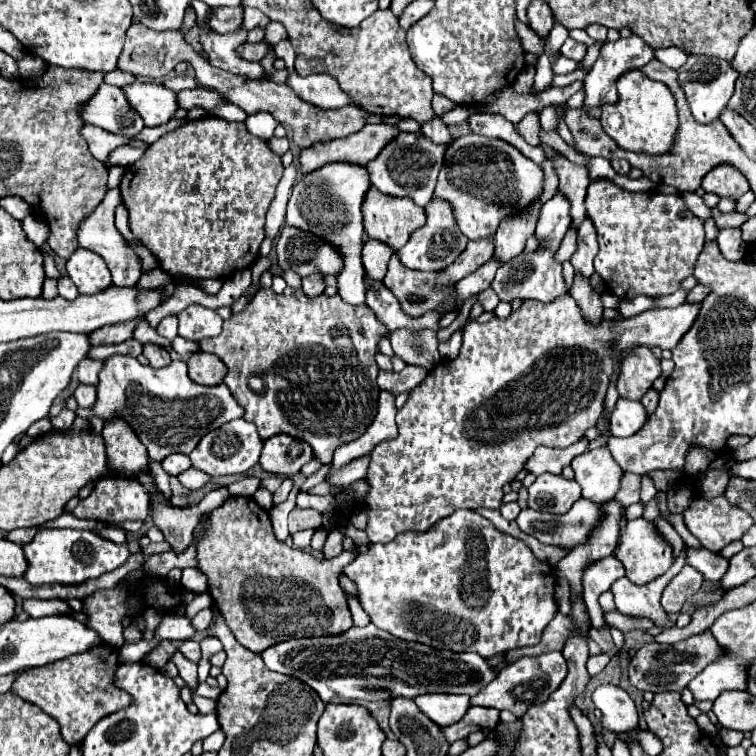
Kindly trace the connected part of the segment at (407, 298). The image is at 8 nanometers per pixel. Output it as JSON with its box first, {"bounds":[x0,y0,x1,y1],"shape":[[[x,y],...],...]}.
{"bounds":[384,251,452,317],"shape":[[[394,251],[390,257],[388,273],[384,277],[384,285],[398,297],[402,309],[410,317],[418,317],[438,307],[442,301],[450,301],[452,287],[440,293],[432,293],[434,279],[436,273],[406,269],[402,263],[398,263],[398,251]]]}

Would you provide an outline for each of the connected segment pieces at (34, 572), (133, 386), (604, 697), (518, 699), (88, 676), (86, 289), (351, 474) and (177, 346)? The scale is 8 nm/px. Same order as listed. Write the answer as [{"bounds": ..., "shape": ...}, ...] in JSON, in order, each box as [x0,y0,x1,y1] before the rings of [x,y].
[{"bounds":[22,529,128,585],"shape":[[[42,529],[22,549],[28,559],[24,579],[30,581],[32,585],[46,585],[46,583],[80,585],[88,579],[98,579],[100,575],[114,571],[128,561],[126,545],[116,545],[92,531],[76,531],[76,529]]]},{"bounds":[76,355,244,461],"shape":[[[124,355],[106,359],[104,369],[100,371],[96,405],[92,409],[78,409],[76,415],[84,419],[100,417],[104,423],[122,417],[146,445],[148,455],[154,461],[162,461],[172,453],[188,455],[206,433],[222,427],[226,421],[244,417],[242,407],[234,401],[224,383],[206,387],[190,381],[184,361],[172,361],[162,369],[154,369]]]},{"bounds":[592,683,638,731],"shape":[[[602,683],[592,693],[596,709],[602,711],[602,727],[608,731],[628,731],[638,725],[638,711],[632,697],[618,685]]]},{"bounds":[470,651,566,717],"shape":[[[558,651],[544,653],[540,657],[522,657],[510,665],[506,665],[486,689],[482,689],[478,695],[474,695],[470,699],[470,705],[494,707],[500,711],[508,709],[512,715],[522,717],[530,705],[544,703],[550,697],[550,693],[554,693],[560,687],[564,677],[566,677],[566,661],[564,661],[562,653],[558,653]]]},{"bounds":[12,645,130,745],"shape":[[[100,645],[98,649],[92,649],[88,653],[80,653],[44,667],[28,669],[28,673],[22,673],[16,679],[12,691],[22,699],[38,705],[50,717],[54,717],[60,723],[60,733],[66,739],[66,743],[76,745],[86,737],[86,733],[94,727],[96,721],[100,721],[104,715],[124,709],[130,703],[130,695],[112,685],[116,667],[118,667],[118,649],[106,645],[104,655],[104,647]]]},{"bounds":[66,247,112,293],"shape":[[[78,247],[70,259],[66,261],[68,277],[76,283],[80,293],[98,293],[112,283],[110,271],[98,253],[88,253],[86,249]]]},{"bounds":[328,457,370,487],"shape":[[[362,457],[362,459],[358,459],[358,461],[352,461],[348,467],[340,469],[340,473],[334,473],[334,477],[332,477],[328,483],[338,485],[338,487],[340,487],[340,485],[346,487],[346,485],[350,485],[350,483],[354,483],[354,481],[366,477],[366,473],[368,473],[368,463],[370,463],[370,457]]]},{"bounds":[172,337,198,355],"shape":[[[176,337],[176,339],[172,341],[172,349],[174,349],[176,353],[180,353],[180,355],[186,355],[186,353],[198,351],[198,345],[196,345],[194,341],[184,339],[184,337]]]}]

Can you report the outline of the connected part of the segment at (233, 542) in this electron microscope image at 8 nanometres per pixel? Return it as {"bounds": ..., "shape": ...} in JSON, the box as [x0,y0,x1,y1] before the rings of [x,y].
{"bounds":[196,497,358,653],"shape":[[[228,497],[224,505],[206,513],[200,521],[202,535],[196,543],[198,569],[208,577],[208,593],[224,615],[226,625],[234,637],[250,651],[262,653],[270,645],[288,641],[292,637],[314,637],[314,635],[334,635],[352,627],[352,617],[346,605],[346,595],[338,585],[338,575],[358,553],[354,545],[352,551],[344,549],[334,559],[318,561],[308,551],[294,549],[278,541],[272,529],[268,511],[264,511],[252,497]]]}

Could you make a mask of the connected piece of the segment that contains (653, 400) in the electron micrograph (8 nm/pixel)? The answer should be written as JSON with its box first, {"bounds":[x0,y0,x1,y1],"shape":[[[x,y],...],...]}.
{"bounds":[642,389,660,413],"shape":[[[648,389],[646,395],[642,397],[642,405],[646,407],[648,413],[654,413],[654,409],[656,409],[656,405],[658,405],[658,397],[660,397],[660,393],[658,393],[656,389]]]}

